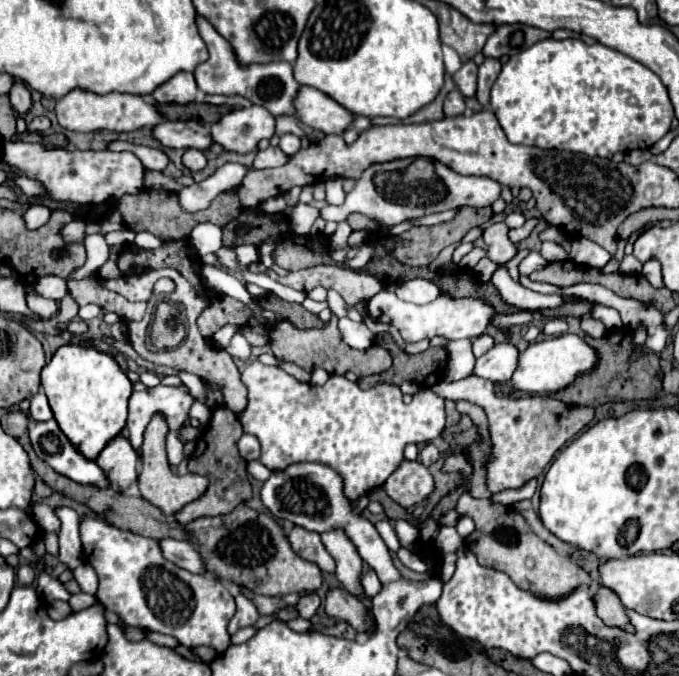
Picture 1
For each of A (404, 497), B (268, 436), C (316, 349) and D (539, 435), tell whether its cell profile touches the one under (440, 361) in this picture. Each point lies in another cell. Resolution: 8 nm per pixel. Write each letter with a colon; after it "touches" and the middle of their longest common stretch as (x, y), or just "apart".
A: apart
B: touches (375, 386)
C: touches (386, 369)
D: touches (435, 383)

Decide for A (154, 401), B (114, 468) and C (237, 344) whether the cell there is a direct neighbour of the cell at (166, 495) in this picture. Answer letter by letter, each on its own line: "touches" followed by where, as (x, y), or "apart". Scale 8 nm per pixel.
A: touches (144, 431)
B: touches (138, 467)
C: apart

